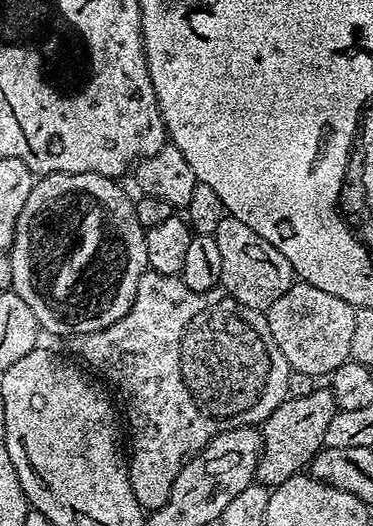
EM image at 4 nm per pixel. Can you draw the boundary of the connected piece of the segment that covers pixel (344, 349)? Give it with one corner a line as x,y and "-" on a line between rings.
295,283
267,310
275,350
282,353
294,374
306,373
309,377
317,377
320,373
331,375
338,366
350,360
354,312
354,306
335,295
327,295
327,291
319,291
319,287

